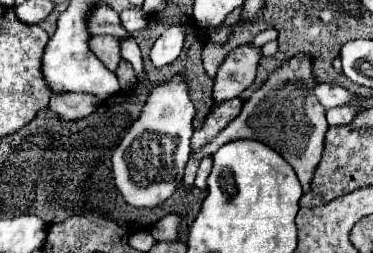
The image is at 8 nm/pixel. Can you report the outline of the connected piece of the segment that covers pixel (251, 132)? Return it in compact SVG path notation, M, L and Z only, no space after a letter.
M297 54L291 60L287 60L283 66L279 66L267 78L267 82L259 90L255 90L251 94L249 100L245 100L241 114L233 122L229 122L229 126L225 130L221 130L221 134L217 134L217 138L213 138L209 144L205 144L203 148L199 148L197 152L191 154L183 177L183 184L187 190L194 185L198 168L197 162L201 158L213 154L215 150L219 150L219 146L223 146L231 140L239 140L239 138L253 138L253 140L259 140L259 142L267 144L269 148L277 150L297 172L303 192L309 190L313 172L321 160L323 138L329 128L329 124L325 120L325 108L317 102L317 98L313 94L317 80L313 76L311 64L313 64L313 60L307 54Z

